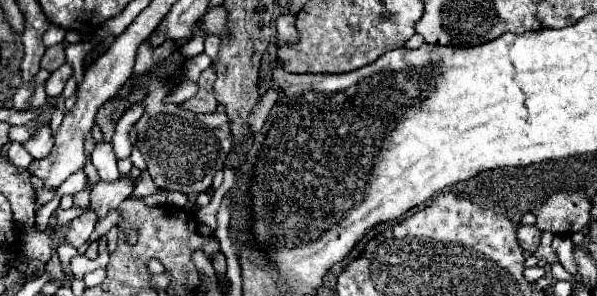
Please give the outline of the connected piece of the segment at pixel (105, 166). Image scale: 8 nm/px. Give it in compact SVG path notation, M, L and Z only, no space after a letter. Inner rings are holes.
M101 143L95 147L95 151L91 153L91 163L95 165L95 169L99 171L101 181L117 181L121 179L121 173L117 169L117 157L113 151L111 143Z

